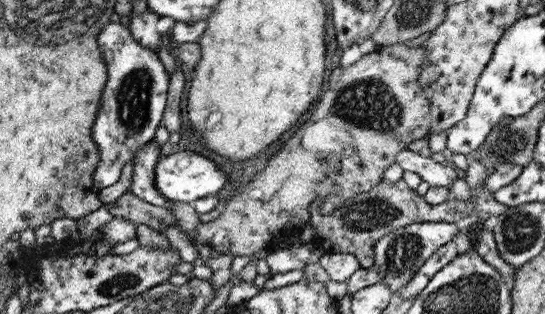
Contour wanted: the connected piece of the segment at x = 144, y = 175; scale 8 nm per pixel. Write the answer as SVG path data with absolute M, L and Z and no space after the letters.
M156 141L146 144L136 156L134 166L134 178L132 187L129 189L135 196L144 202L162 206L169 211L172 210L172 201L164 197L156 185L156 166L161 160L159 148Z

